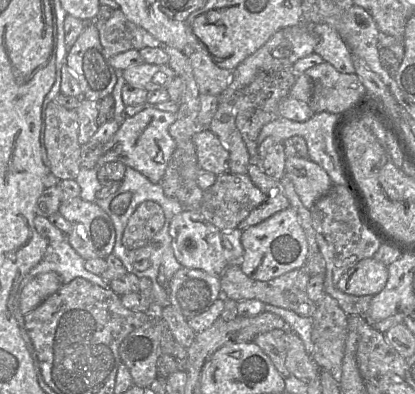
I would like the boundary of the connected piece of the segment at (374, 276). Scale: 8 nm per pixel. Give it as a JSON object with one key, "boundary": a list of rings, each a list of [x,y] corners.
{"boundary":[[[365,258],[347,270],[338,281],[338,288],[349,295],[374,296],[388,280],[388,266],[375,258]]]}

